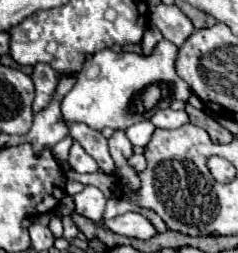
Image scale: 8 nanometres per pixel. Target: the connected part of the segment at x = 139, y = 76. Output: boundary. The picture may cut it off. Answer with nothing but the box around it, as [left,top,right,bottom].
[62,39,192,131]

